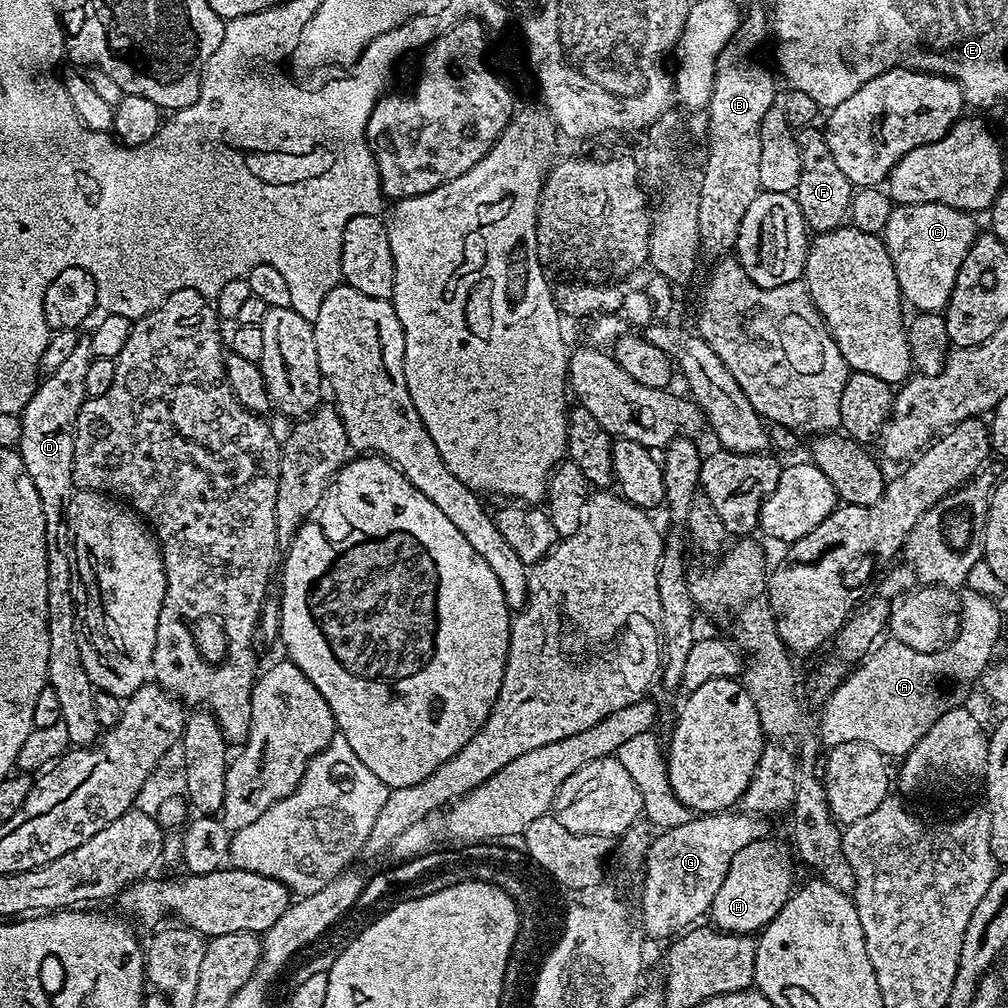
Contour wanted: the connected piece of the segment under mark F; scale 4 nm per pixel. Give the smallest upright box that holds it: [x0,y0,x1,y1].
[794,127,854,234]

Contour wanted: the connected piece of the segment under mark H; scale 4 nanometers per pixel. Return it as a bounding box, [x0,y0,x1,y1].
[710,839,796,933]

